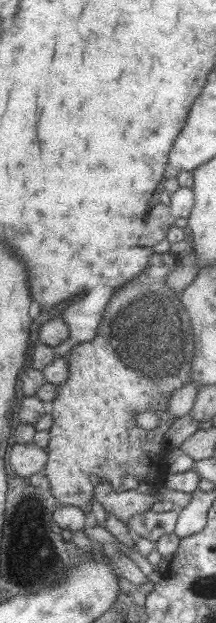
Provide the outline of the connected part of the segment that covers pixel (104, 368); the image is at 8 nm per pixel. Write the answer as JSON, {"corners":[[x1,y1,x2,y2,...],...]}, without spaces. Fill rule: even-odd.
{"corners":[[170,252,154,253,150,256,150,260,148,260,145,270,138,274,132,282,128,282,128,285,120,286,120,288,116,290,116,293,112,294,110,301,107,301,104,312,102,312,102,318,100,319,100,322,98,322,96,335,92,338,92,341,79,343,72,347,68,353,68,377,62,386,58,386,57,396,49,403,52,407,50,412,53,417,53,422,51,423,50,429,47,431,49,435,49,443,43,447,43,450,47,454,47,460,42,471,49,481,52,497,62,506,72,505,81,509,86,515,89,515,90,499,94,497,94,490,99,484,99,481,107,481,110,488,114,489,116,492,130,489,136,489,139,491,155,489,156,491,163,491,163,474,165,467,165,454,167,450,163,435,173,422,173,417,167,412,168,402,172,392,185,384,188,384,193,358,193,331,190,325,190,319,188,319,186,315,185,307,182,305,181,300,167,287,165,283,166,275,170,274,170,272,176,268,177,263,178,256],[146,410,154,411,154,413,157,413,159,417,159,424,154,429,151,429,151,431,140,429,134,421,137,413]]}

